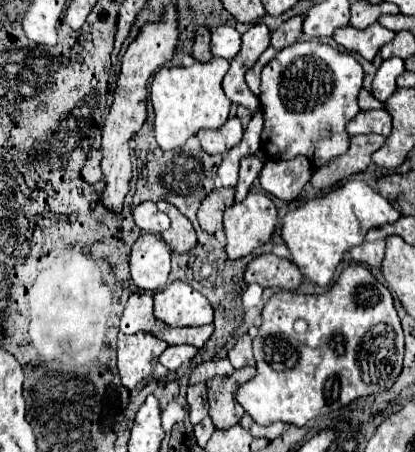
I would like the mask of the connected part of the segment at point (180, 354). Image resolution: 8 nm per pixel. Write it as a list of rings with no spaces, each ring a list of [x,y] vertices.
[[[175,345],[175,347],[167,347],[163,351],[163,355],[159,357],[159,363],[165,365],[169,371],[179,369],[185,361],[191,361],[195,355],[199,353],[197,347],[191,345]]]

